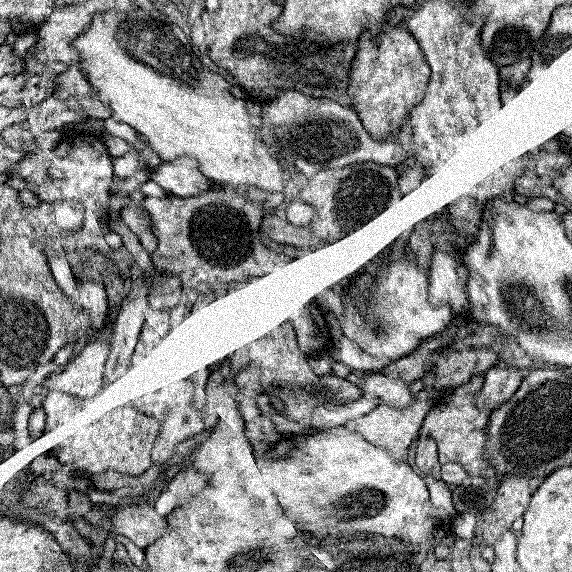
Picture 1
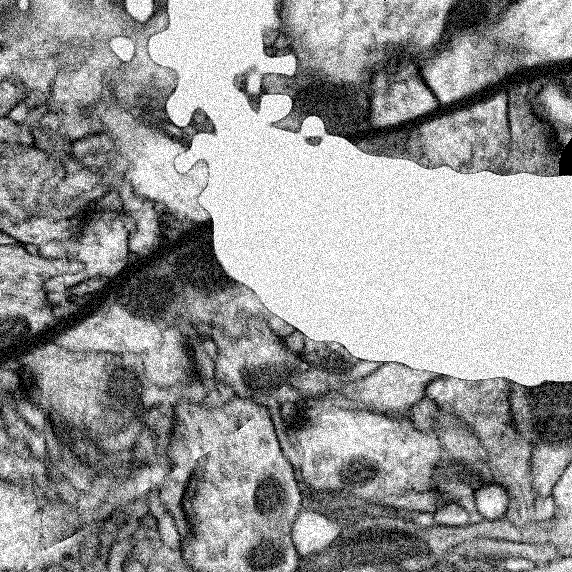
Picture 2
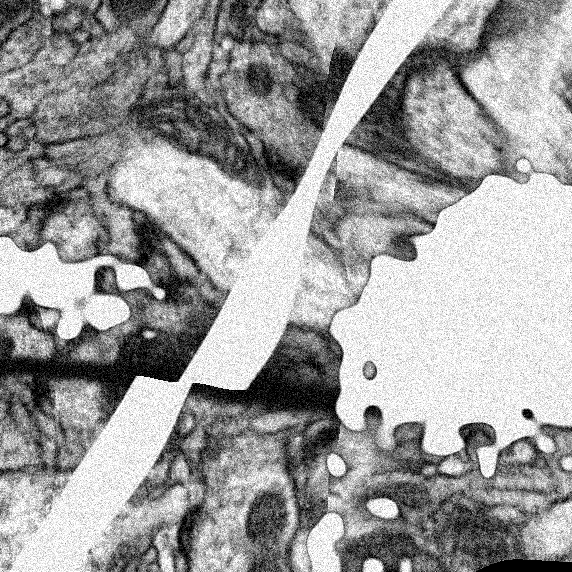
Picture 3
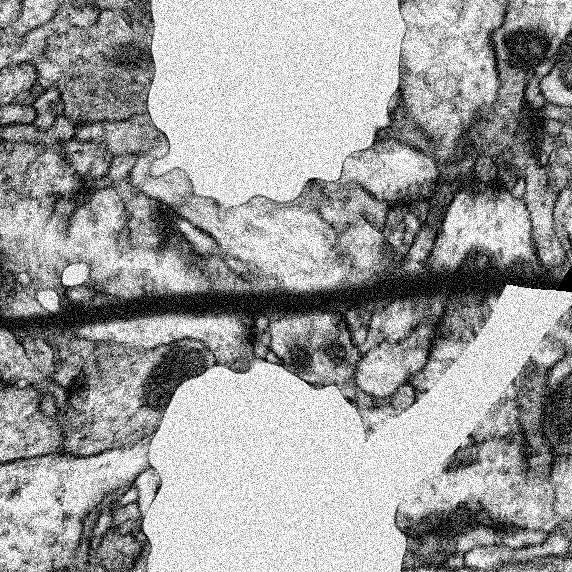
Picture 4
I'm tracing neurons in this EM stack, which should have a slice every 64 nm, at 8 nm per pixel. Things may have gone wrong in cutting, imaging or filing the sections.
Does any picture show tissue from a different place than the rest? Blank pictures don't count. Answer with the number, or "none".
none

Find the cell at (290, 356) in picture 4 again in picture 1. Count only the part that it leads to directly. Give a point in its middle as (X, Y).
(286, 374)

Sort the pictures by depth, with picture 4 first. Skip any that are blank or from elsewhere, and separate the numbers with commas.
4, 3, 2, 1

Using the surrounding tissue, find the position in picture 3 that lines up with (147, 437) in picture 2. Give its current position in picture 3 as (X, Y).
(181, 460)

